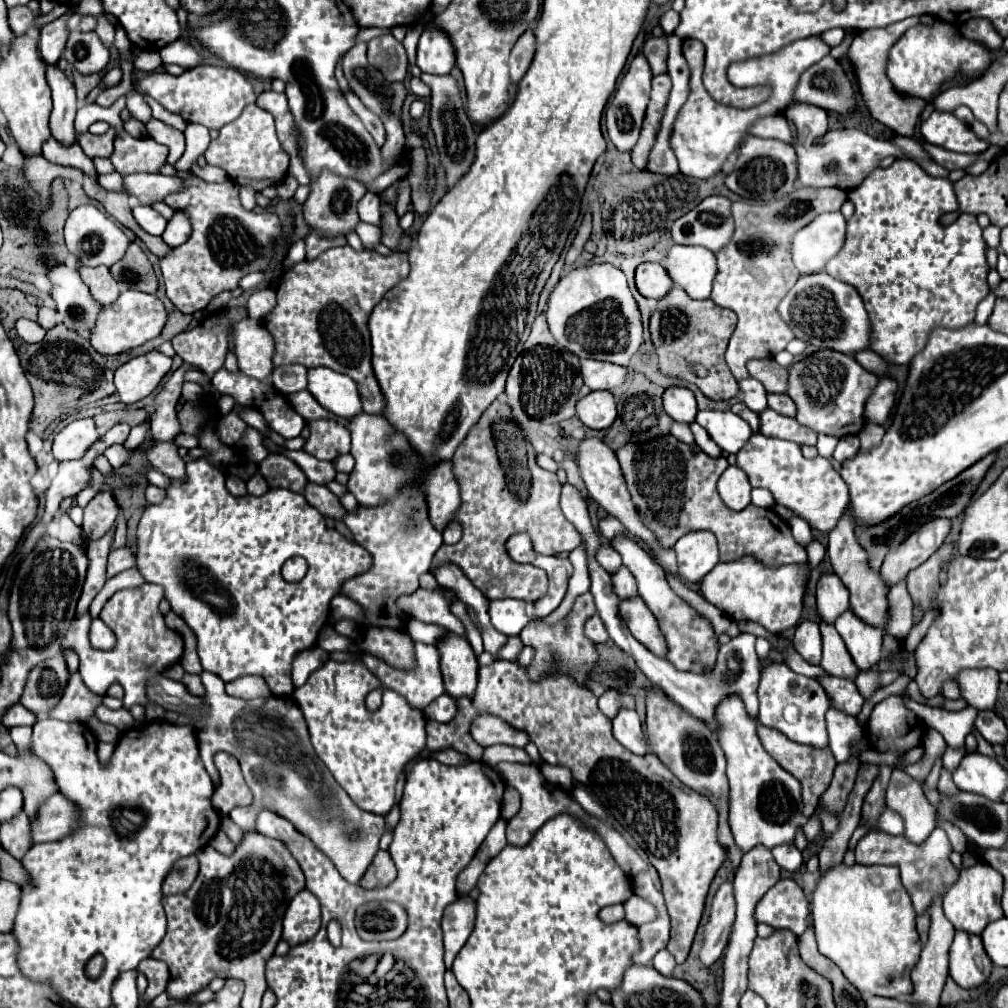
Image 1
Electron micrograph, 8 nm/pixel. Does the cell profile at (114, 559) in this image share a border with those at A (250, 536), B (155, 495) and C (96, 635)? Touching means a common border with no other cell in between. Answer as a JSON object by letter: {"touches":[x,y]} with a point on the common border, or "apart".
{"A":{"touches":[135,558]},"B":"apart","C":"apart"}

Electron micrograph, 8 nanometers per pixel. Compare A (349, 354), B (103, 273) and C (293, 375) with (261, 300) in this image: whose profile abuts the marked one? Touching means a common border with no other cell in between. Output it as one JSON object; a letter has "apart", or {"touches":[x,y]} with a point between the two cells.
{"A":{"touches":[274,306]},"B":"apart","C":"apart"}

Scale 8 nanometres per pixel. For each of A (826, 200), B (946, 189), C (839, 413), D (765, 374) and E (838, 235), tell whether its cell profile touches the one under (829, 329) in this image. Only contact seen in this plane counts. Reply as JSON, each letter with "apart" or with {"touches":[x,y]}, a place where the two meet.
{"A":{"touches":[779,311]},"B":{"touches":[862,301]},"C":{"touches":[835,350]},"D":"apart","E":{"touches":[812,272]}}

